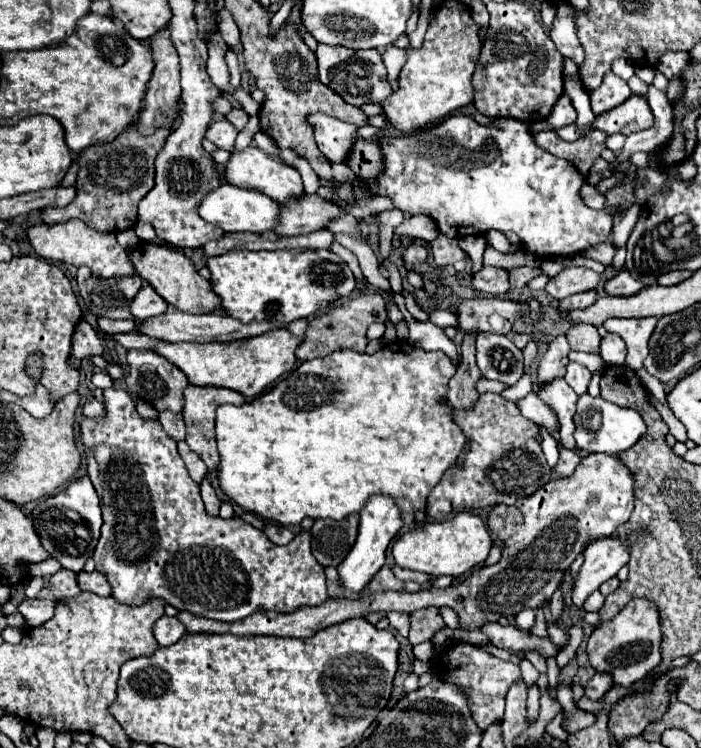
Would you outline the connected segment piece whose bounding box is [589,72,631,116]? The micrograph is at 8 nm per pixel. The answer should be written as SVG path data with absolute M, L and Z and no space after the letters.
M607 72L601 86L591 90L589 96L591 96L591 108L599 116L599 114L623 104L631 96L631 90L625 80L621 80L613 72Z

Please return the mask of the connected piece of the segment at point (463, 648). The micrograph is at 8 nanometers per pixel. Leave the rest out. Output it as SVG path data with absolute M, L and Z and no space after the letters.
M451 642L441 650L443 650L443 658L437 658L435 662L435 656L433 656L429 660L431 670L435 670L443 682L449 682L457 686L461 692L465 692L469 710L479 730L485 732L491 724L501 724L503 712L505 712L505 696L509 688L521 680L519 666L511 662L503 662L491 656L489 652L485 652L481 646L473 646L469 642Z

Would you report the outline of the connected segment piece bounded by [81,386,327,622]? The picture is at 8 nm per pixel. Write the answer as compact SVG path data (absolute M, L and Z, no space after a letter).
M107 388L105 390L105 416L103 418L87 418L83 416L81 420L81 442L85 446L85 458L87 458L87 474L101 498L101 510L103 510L103 528L101 528L101 538L97 542L97 548L93 552L95 568L105 574L107 582L113 588L113 598L125 604L137 606L137 602L145 602L147 596L157 596L165 598L167 604L187 610L191 614L201 614L203 618L213 618L213 620L223 620L223 622L235 622L239 618L245 618L253 612L259 610L273 610L273 612L295 612L301 606L317 606L327 600L327 584L325 584L325 572L321 566L317 566L317 560L309 554L309 532L299 532L287 546L275 546L261 530L253 528L251 524L243 522L241 518L209 518L205 514L205 506L201 502L199 486L191 480L183 458L177 452L177 442L169 438L161 426L159 420L149 420L141 418L135 410L135 400L125 388Z

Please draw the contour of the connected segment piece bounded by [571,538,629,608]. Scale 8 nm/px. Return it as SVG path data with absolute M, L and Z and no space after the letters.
M599 538L591 546L587 546L583 554L585 562L575 576L571 592L571 600L577 608L583 606L591 592L599 590L603 582L611 580L619 572L619 568L629 562L627 548L627 544L621 544L619 540L611 538Z

